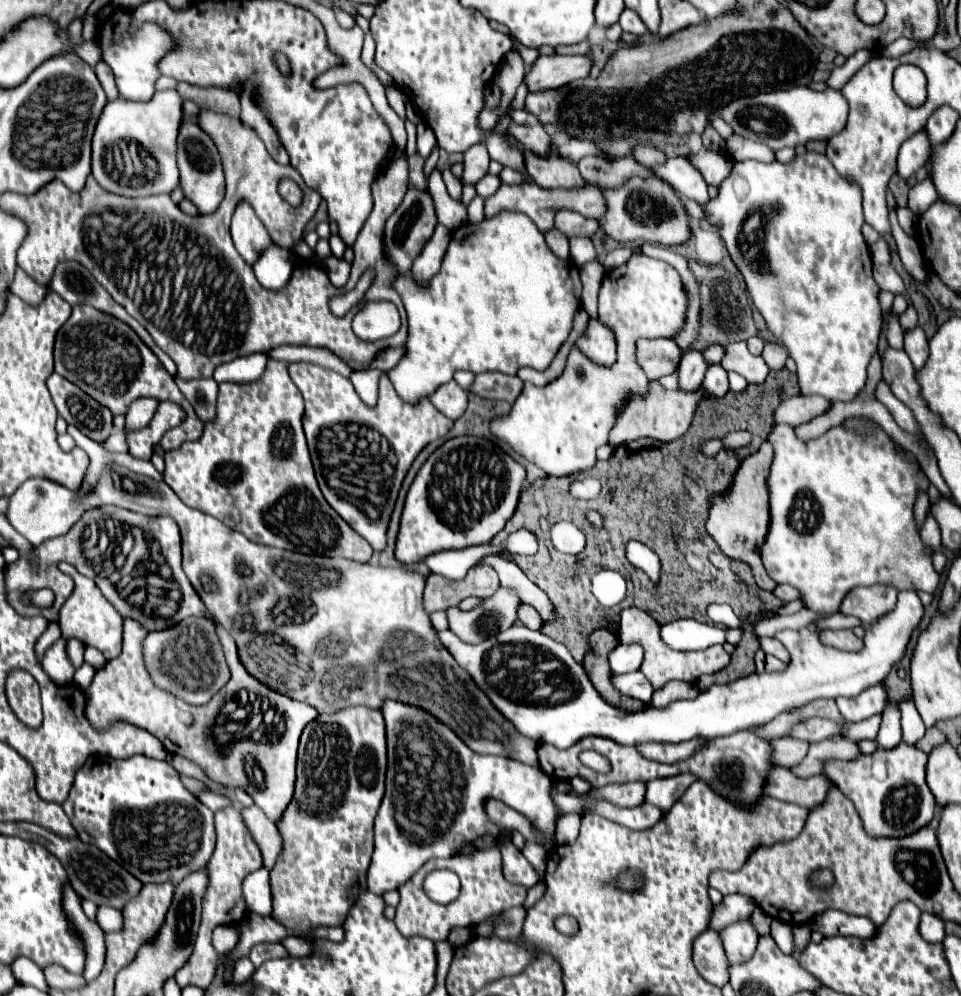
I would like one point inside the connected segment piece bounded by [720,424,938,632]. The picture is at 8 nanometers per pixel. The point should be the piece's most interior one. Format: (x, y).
(841, 505)

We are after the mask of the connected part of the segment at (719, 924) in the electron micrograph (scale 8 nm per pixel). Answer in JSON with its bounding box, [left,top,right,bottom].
[710,894,756,930]

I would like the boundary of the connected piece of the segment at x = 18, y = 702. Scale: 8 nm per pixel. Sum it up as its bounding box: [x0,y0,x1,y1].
[6,670,42,728]

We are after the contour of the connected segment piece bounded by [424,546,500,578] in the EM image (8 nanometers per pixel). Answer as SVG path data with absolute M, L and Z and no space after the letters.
M472 546L462 550L444 550L428 556L424 562L426 566L444 578L464 578L464 574L480 562L482 556L500 552L498 546Z

